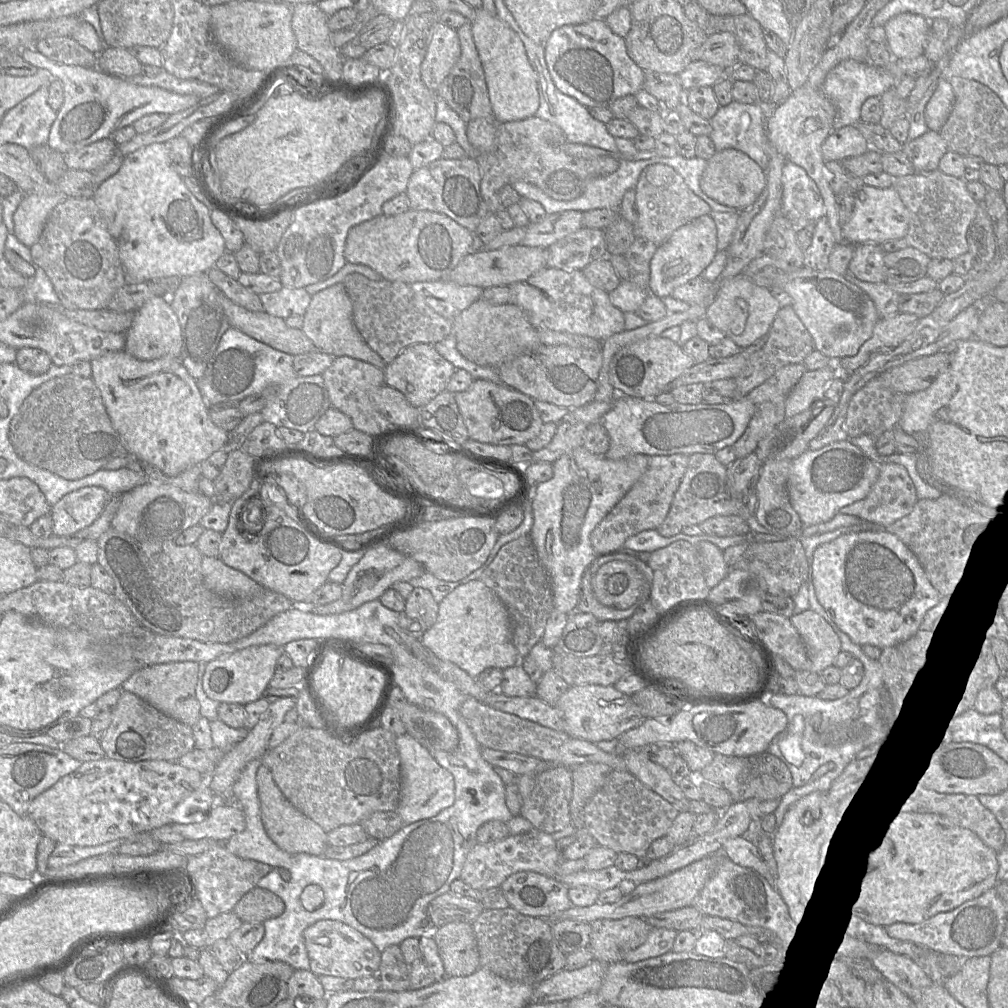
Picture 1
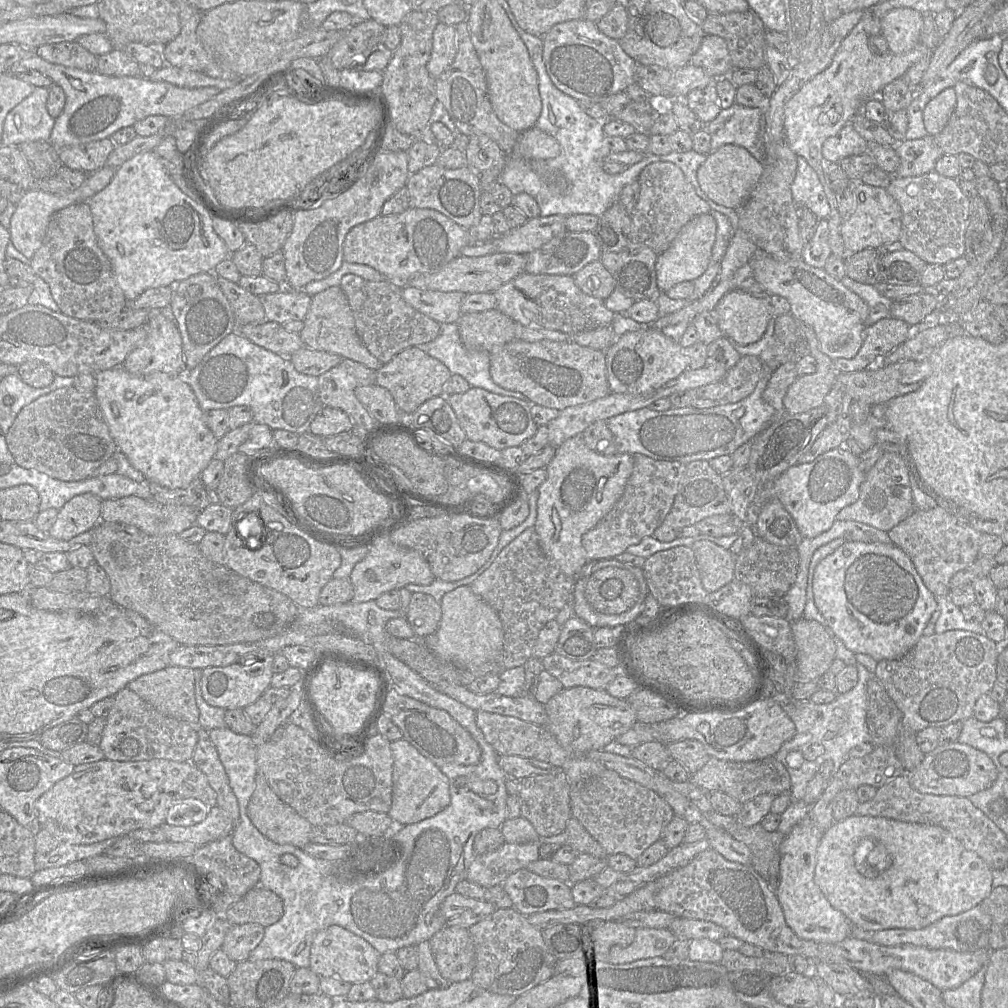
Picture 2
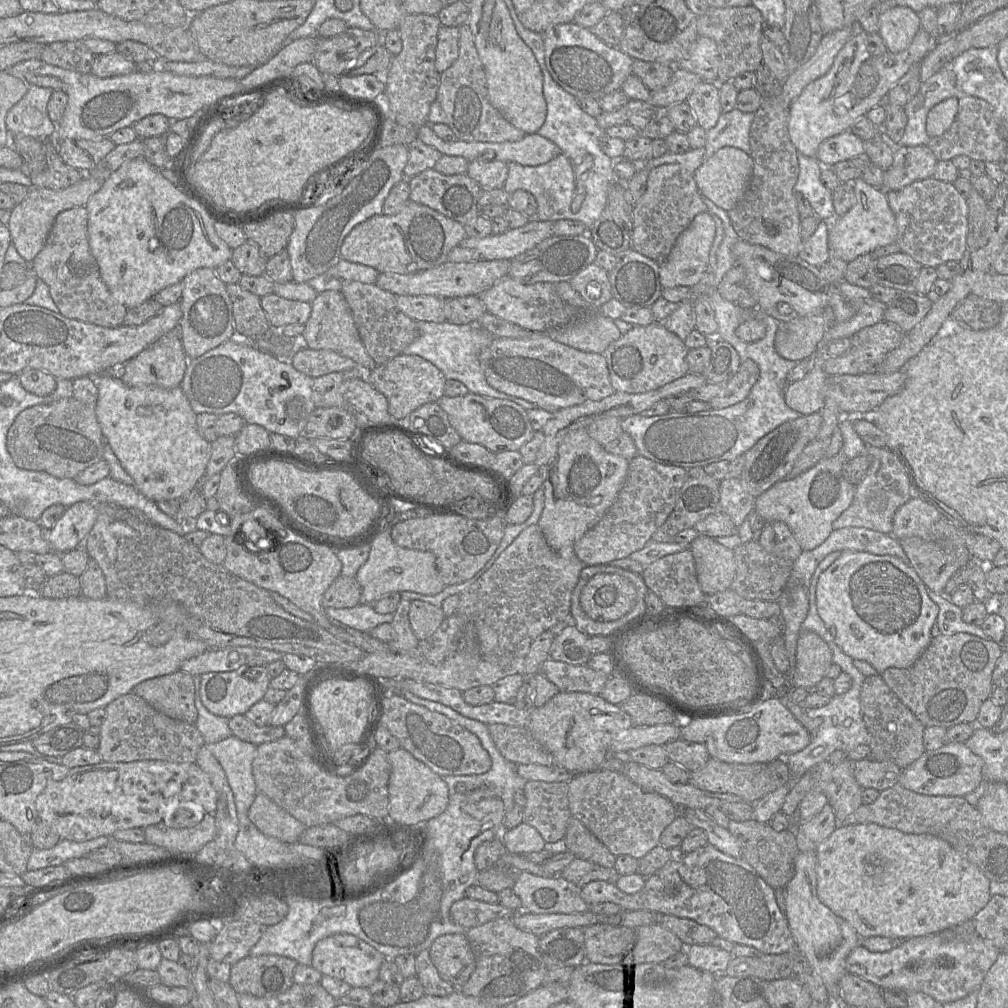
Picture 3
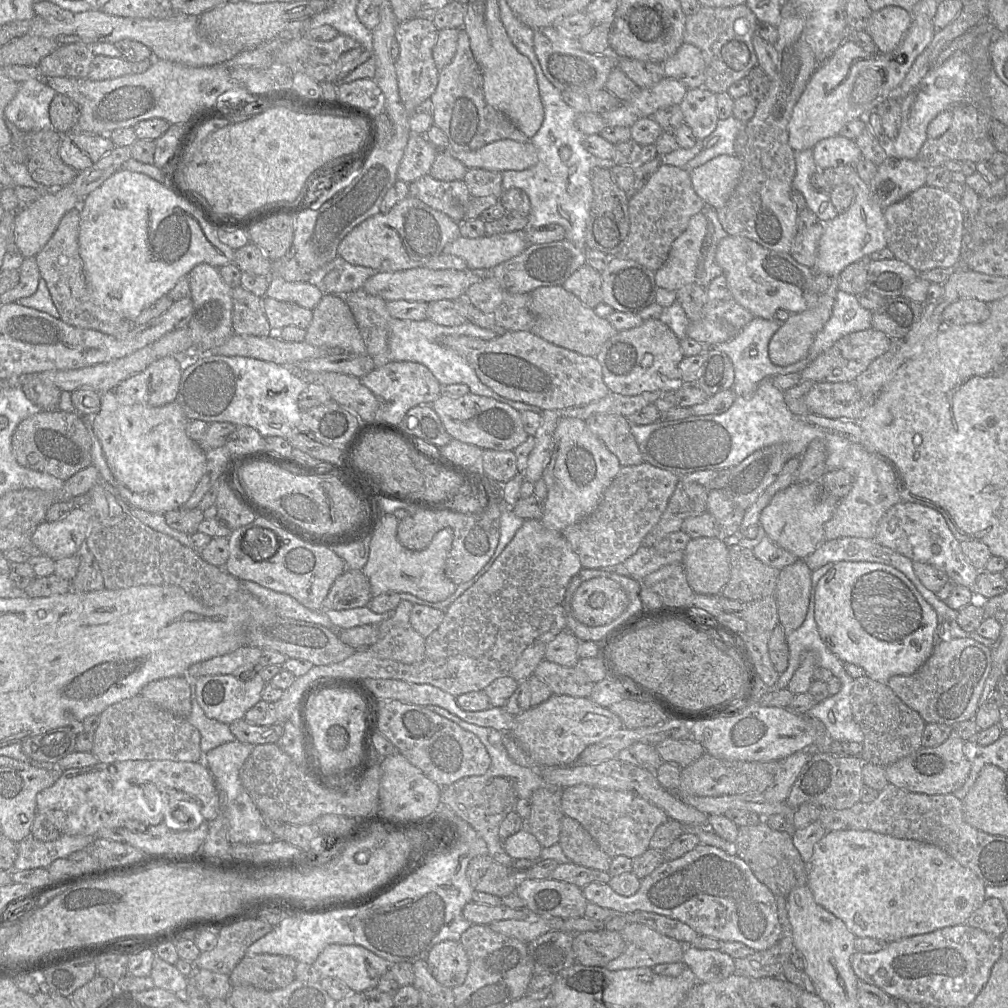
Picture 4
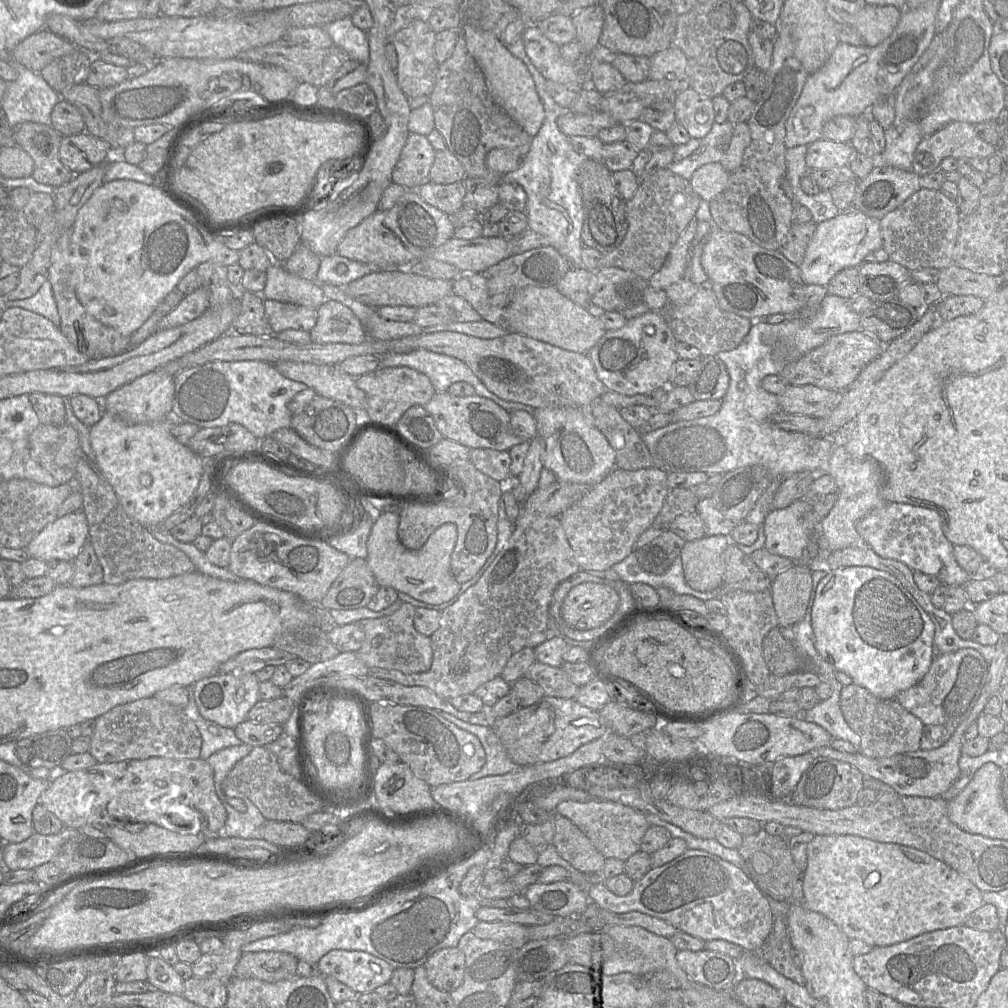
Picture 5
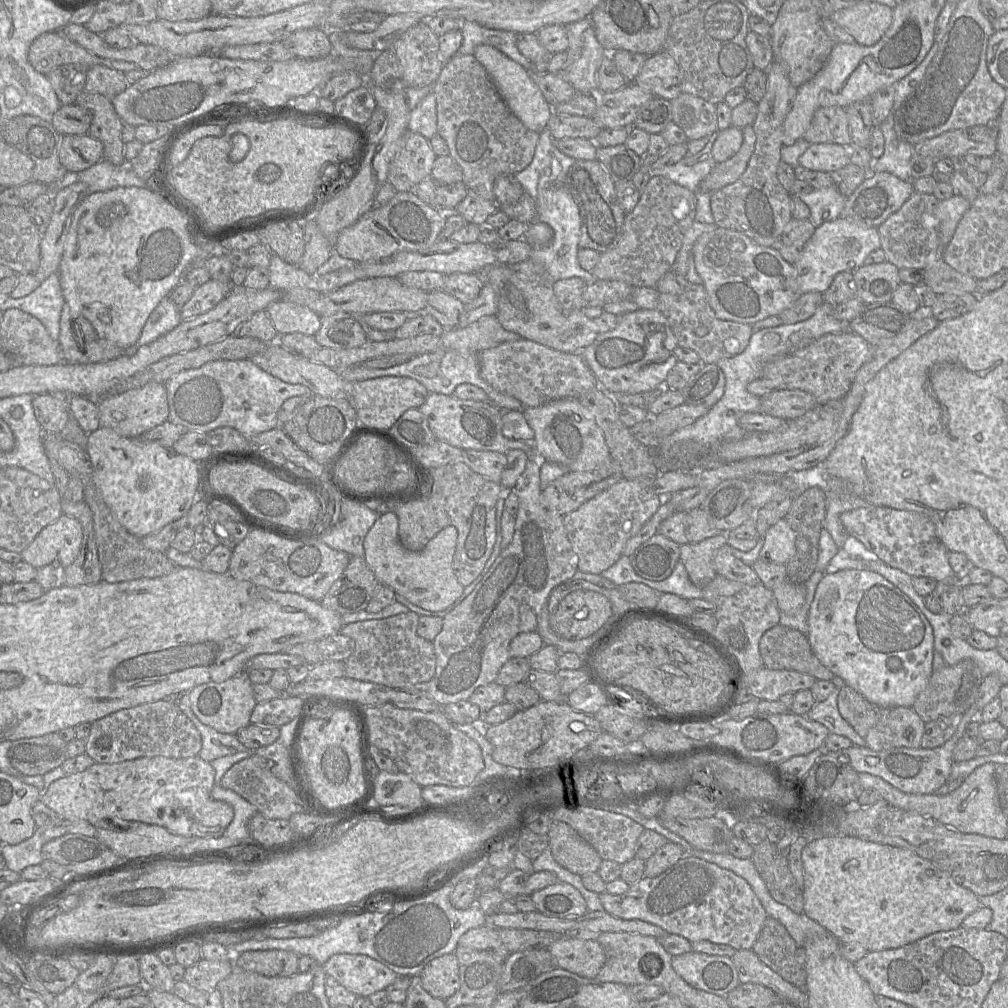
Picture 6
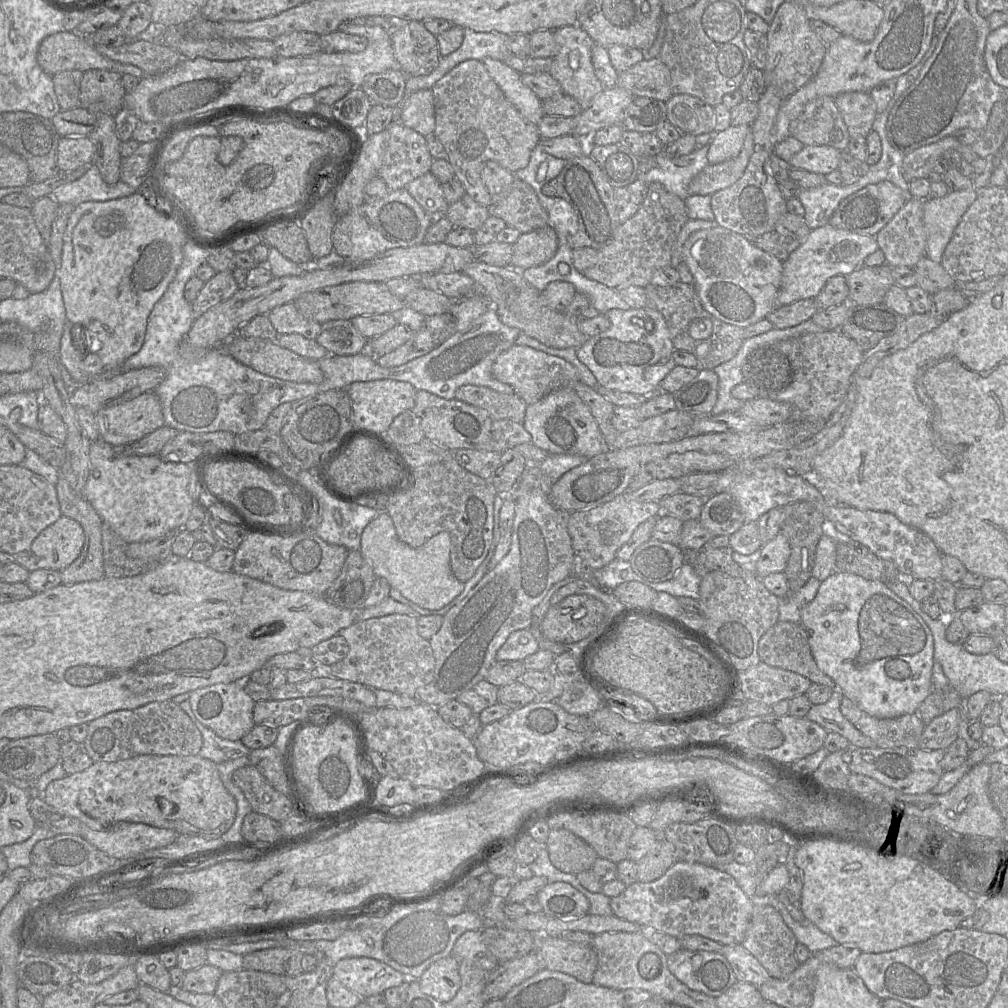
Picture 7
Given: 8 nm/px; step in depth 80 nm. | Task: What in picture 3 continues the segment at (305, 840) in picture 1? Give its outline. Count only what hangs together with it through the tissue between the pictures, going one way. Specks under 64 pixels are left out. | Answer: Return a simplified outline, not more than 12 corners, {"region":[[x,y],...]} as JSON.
{"region":[[261,792],[248,817],[260,832],[297,842],[303,823]]}

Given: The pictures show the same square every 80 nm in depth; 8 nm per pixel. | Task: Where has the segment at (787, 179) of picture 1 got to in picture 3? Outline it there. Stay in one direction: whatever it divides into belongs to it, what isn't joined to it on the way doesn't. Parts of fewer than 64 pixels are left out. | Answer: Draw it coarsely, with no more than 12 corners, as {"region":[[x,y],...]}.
{"region":[[798,152],[794,193],[809,201],[818,219],[836,218],[832,192],[821,182],[817,157]]}

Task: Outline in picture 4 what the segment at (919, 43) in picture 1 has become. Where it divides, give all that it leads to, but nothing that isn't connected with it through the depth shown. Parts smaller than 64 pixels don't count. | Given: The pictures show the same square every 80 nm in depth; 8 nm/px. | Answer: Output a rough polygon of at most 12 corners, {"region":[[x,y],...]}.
{"region":[[887,6],[872,13],[865,31],[879,52],[900,44],[913,19]]}

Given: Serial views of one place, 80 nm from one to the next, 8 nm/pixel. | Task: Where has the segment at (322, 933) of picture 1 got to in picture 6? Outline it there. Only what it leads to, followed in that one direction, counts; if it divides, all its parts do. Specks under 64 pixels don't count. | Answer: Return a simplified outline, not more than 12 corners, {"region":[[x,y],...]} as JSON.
{"region":[[334,954],[326,975],[357,996],[399,975],[364,954]]}

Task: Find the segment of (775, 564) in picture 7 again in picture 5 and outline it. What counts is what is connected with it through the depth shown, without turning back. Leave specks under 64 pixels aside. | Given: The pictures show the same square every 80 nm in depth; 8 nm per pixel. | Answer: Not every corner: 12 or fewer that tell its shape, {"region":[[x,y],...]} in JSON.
{"region":[[805,498],[771,509],[764,548],[799,560],[808,543]]}

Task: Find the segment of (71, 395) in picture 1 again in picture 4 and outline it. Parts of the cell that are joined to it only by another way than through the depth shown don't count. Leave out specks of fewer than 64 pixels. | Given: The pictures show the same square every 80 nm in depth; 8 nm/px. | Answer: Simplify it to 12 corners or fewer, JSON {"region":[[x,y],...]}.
{"region":[[42,410],[12,436],[17,462],[63,481],[92,465],[77,411]]}

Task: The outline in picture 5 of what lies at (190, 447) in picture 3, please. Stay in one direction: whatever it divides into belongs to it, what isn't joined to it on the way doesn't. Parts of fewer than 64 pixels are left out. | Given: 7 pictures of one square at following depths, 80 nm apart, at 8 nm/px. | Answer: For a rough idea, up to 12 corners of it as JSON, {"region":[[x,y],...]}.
{"region":[[103,411],[96,465],[126,514],[149,528],[196,491],[204,459],[170,418]]}

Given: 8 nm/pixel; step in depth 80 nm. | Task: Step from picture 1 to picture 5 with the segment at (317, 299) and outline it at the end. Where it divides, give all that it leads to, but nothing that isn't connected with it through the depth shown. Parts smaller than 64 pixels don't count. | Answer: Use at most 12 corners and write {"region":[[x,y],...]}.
{"region":[[326,299],[310,330],[313,343],[370,338],[354,312]]}

